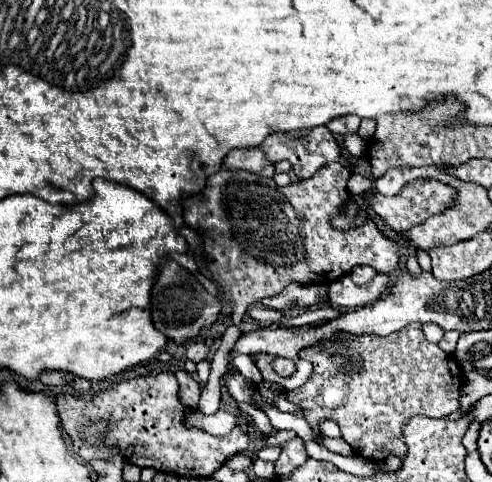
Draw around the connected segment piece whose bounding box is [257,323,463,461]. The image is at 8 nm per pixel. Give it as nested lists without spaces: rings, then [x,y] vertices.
[[[409,323],[409,327],[387,337],[335,333],[301,349],[299,359],[313,363],[313,373],[303,387],[287,391],[277,383],[263,381],[257,385],[259,395],[271,407],[275,407],[275,395],[283,395],[299,407],[315,437],[321,435],[321,421],[335,421],[343,439],[365,459],[383,461],[391,453],[403,459],[407,455],[403,427],[413,415],[445,419],[459,409],[461,365],[435,343],[427,341],[419,323]]]

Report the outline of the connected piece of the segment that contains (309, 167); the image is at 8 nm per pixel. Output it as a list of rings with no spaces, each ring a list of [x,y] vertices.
[[[315,127],[313,131],[293,131],[289,135],[269,135],[269,139],[265,139],[261,143],[261,151],[265,153],[265,157],[271,163],[279,163],[279,161],[287,159],[291,163],[291,167],[293,167],[293,173],[299,179],[309,179],[311,175],[315,175],[329,161],[341,163],[349,171],[353,171],[355,165],[357,165],[357,159],[351,157],[343,149],[343,145],[339,143],[339,139],[335,135],[331,135],[331,131],[327,127]]]

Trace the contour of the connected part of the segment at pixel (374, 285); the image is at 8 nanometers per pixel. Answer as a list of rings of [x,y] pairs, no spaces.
[[[377,273],[363,287],[353,285],[351,277],[345,275],[329,285],[329,301],[331,301],[331,305],[339,305],[339,307],[347,307],[347,309],[365,307],[365,305],[371,305],[373,301],[377,301],[389,287],[391,287],[391,277],[387,273]]]

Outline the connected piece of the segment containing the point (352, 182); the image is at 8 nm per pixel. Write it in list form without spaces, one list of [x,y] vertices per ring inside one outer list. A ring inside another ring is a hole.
[[[359,173],[351,174],[349,181],[347,181],[347,187],[349,187],[349,191],[351,191],[353,195],[363,195],[365,191],[371,191],[371,189],[373,189],[371,181]]]

